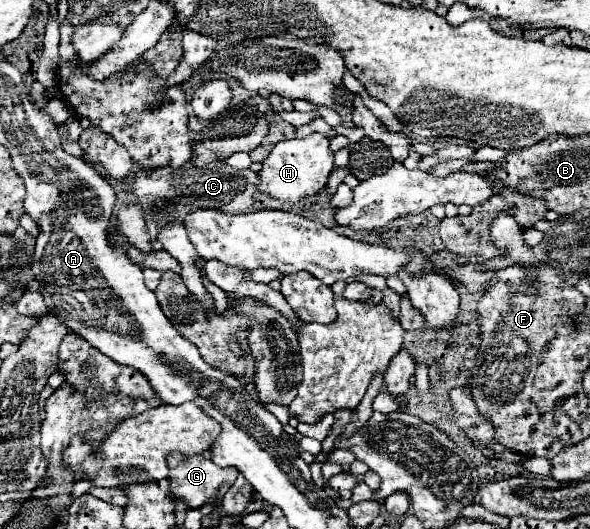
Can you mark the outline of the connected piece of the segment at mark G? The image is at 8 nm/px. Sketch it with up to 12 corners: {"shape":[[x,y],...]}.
{"shape":[[168,456],[170,490],[200,508],[240,474],[212,458]]}

